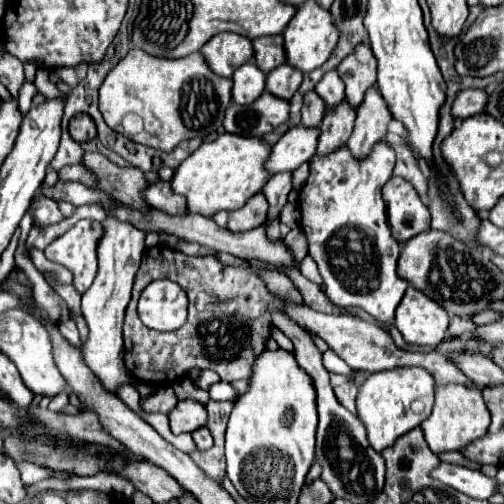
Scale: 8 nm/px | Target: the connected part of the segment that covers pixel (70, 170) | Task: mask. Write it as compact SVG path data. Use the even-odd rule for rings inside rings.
M75 164L75 166L63 166L59 170L59 180L67 182L67 180L77 180L77 182L83 182L85 186L89 188L97 188L97 180L93 178L93 174L89 170L85 170L81 164Z

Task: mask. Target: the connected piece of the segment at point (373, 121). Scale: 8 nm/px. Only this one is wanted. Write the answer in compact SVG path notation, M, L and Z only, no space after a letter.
M371 88L365 94L363 104L357 108L355 130L347 142L349 152L357 160L367 158L373 146L385 138L389 122L391 116L389 116L389 108L385 106L385 100L381 98L381 94L377 94L375 88Z

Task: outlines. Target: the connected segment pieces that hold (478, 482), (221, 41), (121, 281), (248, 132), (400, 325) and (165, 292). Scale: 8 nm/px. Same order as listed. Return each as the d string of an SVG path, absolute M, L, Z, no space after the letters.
M441 462L435 470L431 470L431 478L443 482L445 486L451 486L471 498L487 500L497 492L495 478L489 478L481 474L479 470L471 470L457 464L445 464Z
M221 32L201 48L201 54L217 76L229 78L233 70L237 70L237 66L253 60L253 44L245 36Z
M107 216L103 222L103 238L97 248L99 272L91 288L83 294L81 312L89 326L89 336L83 344L83 362L99 378L105 390L117 394L119 386L131 384L131 372L123 362L123 316L131 298L131 286L135 272L139 270L141 256L145 252L145 234L131 222L119 222Z
M263 92L259 100L247 106L231 104L225 110L223 126L229 134L241 136L265 136L271 134L279 124L289 122L289 102Z
M409 286L397 306L395 326L409 344L437 346L447 338L449 316L437 302Z
M171 280L151 282L139 300L139 318L153 330L177 330L187 320L187 296Z

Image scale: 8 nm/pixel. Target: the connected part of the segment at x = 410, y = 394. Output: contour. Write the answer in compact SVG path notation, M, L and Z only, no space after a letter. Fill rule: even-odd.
M393 368L371 374L357 394L359 420L367 430L367 440L373 450L383 452L393 446L399 436L419 426L433 410L435 380L425 368Z

